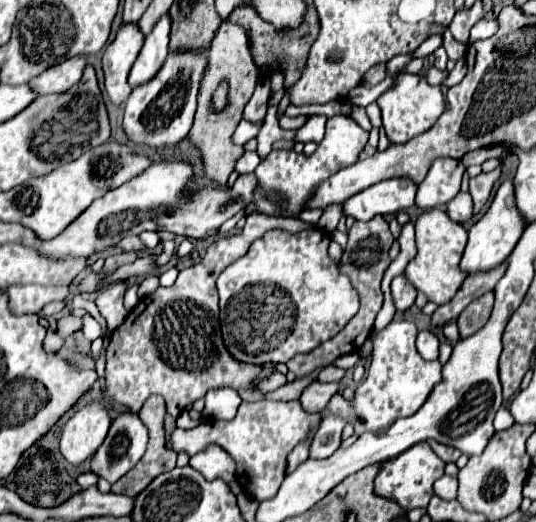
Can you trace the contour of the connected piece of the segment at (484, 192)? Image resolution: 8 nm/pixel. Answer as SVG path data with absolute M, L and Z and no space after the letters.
M501 168L493 170L489 174L483 172L483 174L469 180L469 194L473 198L473 214L477 214L485 206L485 202L491 196L491 188L499 180L499 176L501 176Z

